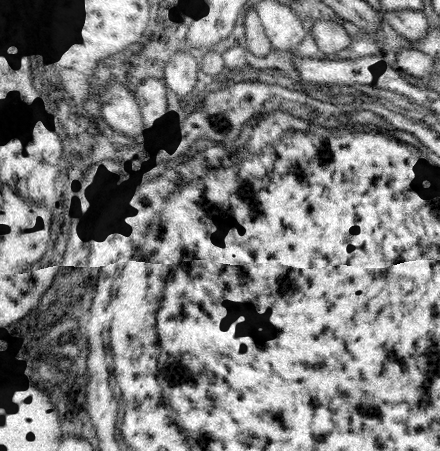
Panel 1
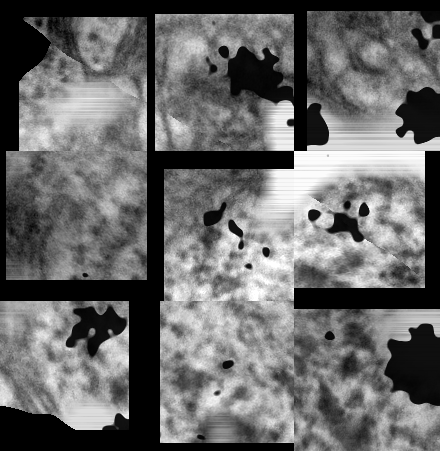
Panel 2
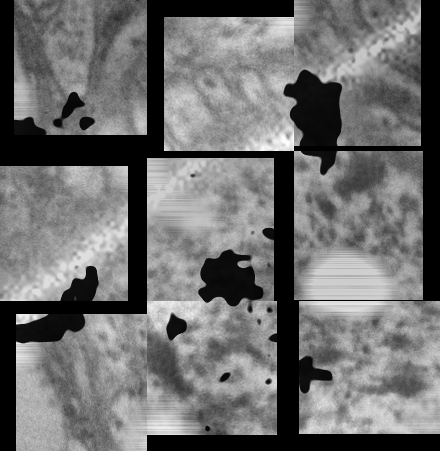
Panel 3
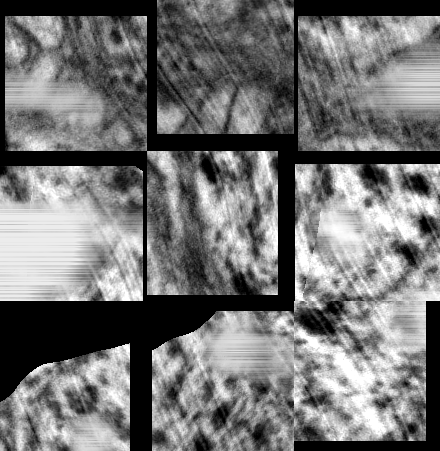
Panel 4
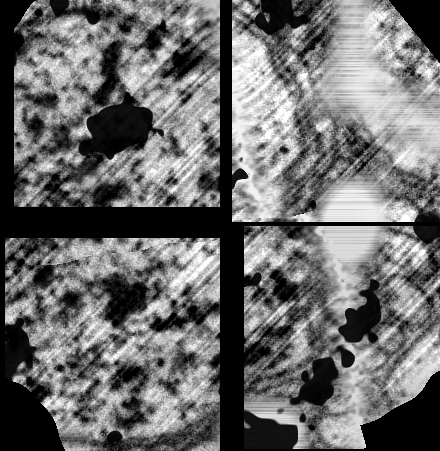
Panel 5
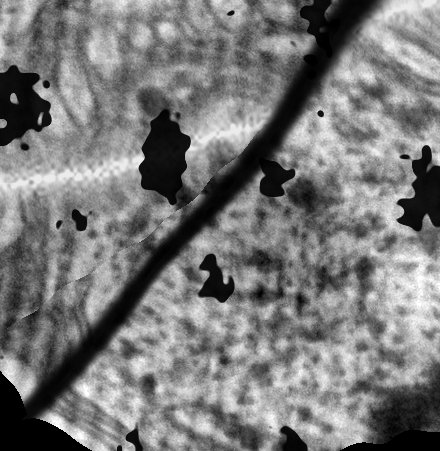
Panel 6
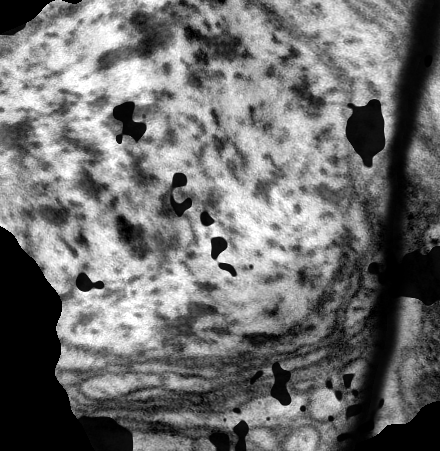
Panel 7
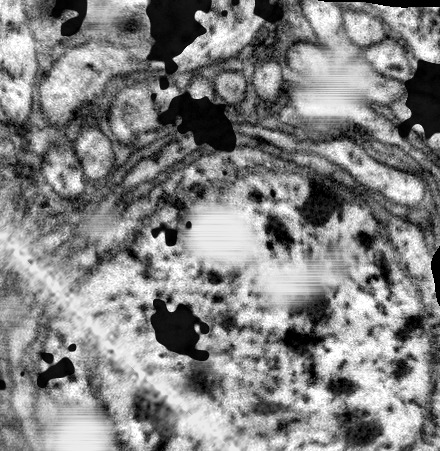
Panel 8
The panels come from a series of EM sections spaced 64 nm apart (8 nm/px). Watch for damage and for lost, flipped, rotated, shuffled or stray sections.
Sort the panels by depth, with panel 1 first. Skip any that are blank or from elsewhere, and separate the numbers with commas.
1, 6, 5, 4, 2, 7, 3, 8

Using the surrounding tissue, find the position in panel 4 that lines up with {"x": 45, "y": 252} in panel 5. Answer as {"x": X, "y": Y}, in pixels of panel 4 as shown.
{"x": 250, "y": 431}

